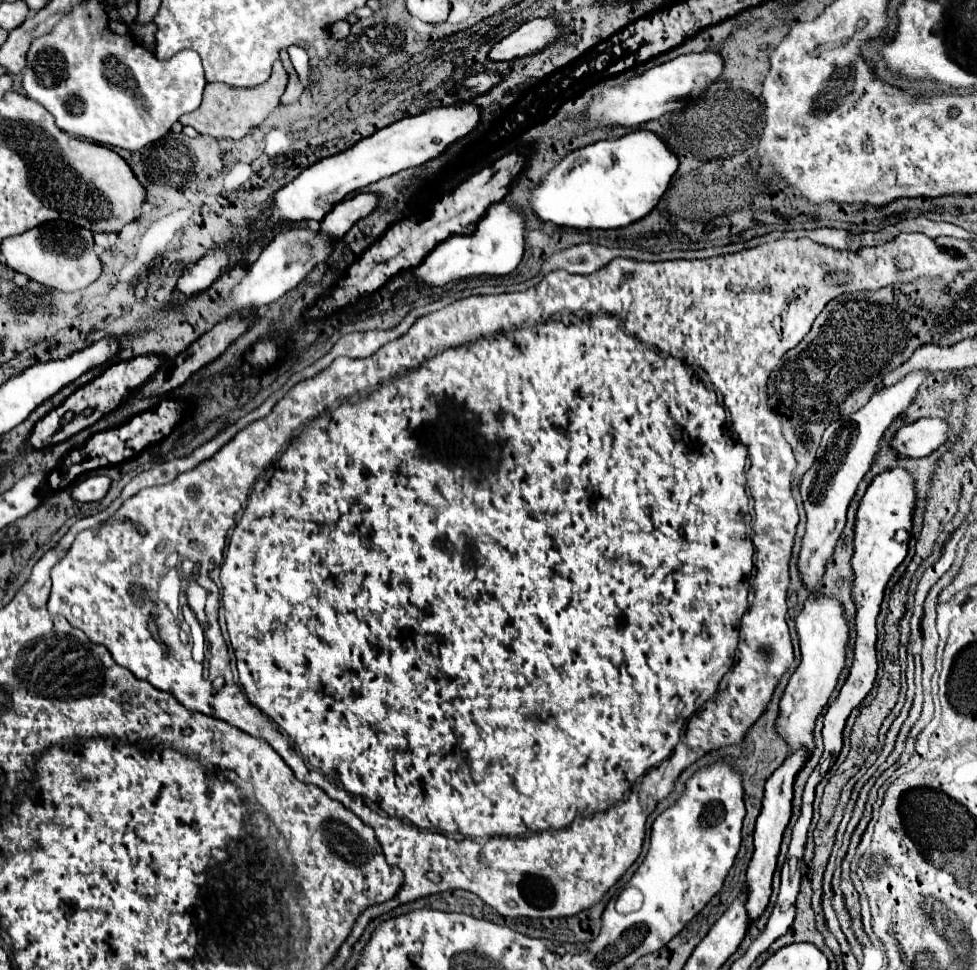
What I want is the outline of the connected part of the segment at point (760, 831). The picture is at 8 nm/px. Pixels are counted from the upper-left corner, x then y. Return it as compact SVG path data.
M797 748L793 754L789 754L783 764L771 774L771 778L765 784L765 798L763 798L763 808L761 814L757 818L757 826L755 826L755 852L751 858L751 864L747 868L747 888L749 888L749 900L747 900L747 908L749 908L749 918L755 920L761 916L761 912L765 910L769 896L771 896L771 878L773 872L777 868L777 856L779 856L779 844L781 844L781 836L785 826L789 824L791 818L791 800L793 800L793 782L795 776L799 774L799 770L803 768L803 764L807 762L807 748Z

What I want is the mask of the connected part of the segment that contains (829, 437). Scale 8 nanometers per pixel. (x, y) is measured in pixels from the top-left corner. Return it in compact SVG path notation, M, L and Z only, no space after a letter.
M925 370L905 376L897 384L873 394L871 400L859 412L829 424L829 428L825 430L815 464L811 466L811 470L805 472L801 480L801 496L807 512L807 534L803 538L799 554L799 570L805 586L811 588L813 594L817 594L815 586L825 572L825 560L833 554L833 548L845 528L845 514L857 492L857 486L863 480L863 476L871 470L871 464L879 454L879 442L885 430L895 422L899 414L903 414L909 408L927 376L929 372Z

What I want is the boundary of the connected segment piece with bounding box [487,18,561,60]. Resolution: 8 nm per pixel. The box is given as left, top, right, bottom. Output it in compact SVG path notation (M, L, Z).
M537 18L499 40L487 54L489 60L513 60L543 50L561 34L561 24L553 18Z

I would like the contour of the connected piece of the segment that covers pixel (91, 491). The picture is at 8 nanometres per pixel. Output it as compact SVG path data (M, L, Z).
M89 476L75 484L71 496L79 502L97 502L101 500L111 486L111 478L107 476Z

